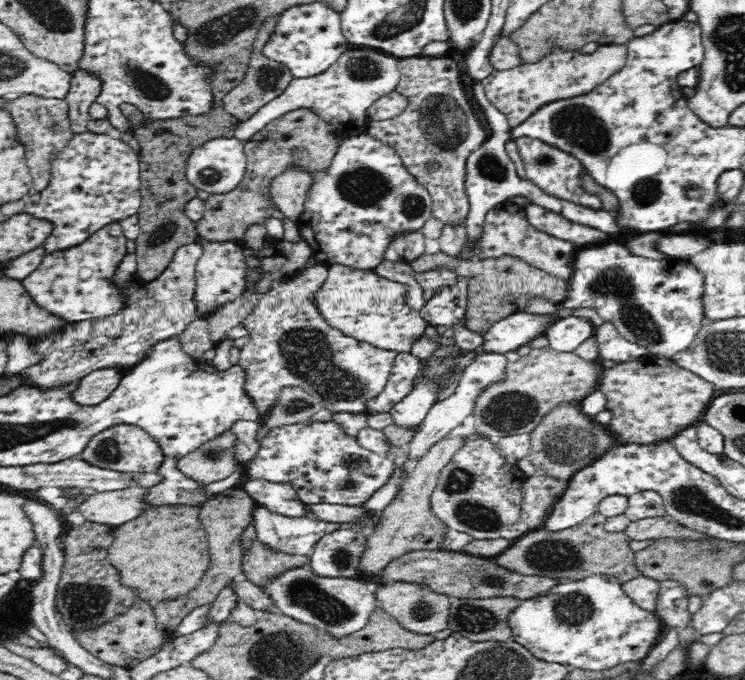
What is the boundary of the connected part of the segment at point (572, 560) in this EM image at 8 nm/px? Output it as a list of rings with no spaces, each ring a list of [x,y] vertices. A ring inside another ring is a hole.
[[[598,512],[563,531],[550,532],[544,528],[530,530],[514,540],[508,550],[491,559],[500,567],[521,575],[575,581],[603,574],[616,577],[622,584],[641,575],[636,565],[636,552],[632,551],[632,544],[629,544],[631,539],[624,531],[613,533],[604,529],[606,519]]]

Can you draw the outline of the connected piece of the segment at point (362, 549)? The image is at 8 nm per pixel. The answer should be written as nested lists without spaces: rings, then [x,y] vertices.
[[[461,435],[444,437],[414,463],[409,475],[403,480],[399,493],[380,514],[376,528],[368,530],[366,534],[355,529],[340,528],[319,538],[309,556],[308,565],[312,572],[324,578],[359,579],[361,576],[375,575],[391,560],[404,553],[419,550],[439,551],[447,526],[432,513],[430,496],[436,488],[440,471],[452,460],[458,449],[462,448],[464,438]]]

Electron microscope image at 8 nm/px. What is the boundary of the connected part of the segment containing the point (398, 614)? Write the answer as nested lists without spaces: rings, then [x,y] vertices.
[[[392,582],[371,587],[376,595],[376,604],[393,616],[406,630],[418,634],[434,635],[449,628],[450,597],[438,594],[423,584],[413,582]]]

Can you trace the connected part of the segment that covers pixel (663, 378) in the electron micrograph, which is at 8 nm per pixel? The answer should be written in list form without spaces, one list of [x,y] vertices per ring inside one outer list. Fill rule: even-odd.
[[[649,353],[642,359],[604,368],[597,384],[607,398],[606,409],[613,412],[607,430],[622,444],[647,445],[670,440],[683,428],[702,422],[705,410],[718,393],[713,384],[678,367],[671,359]]]

